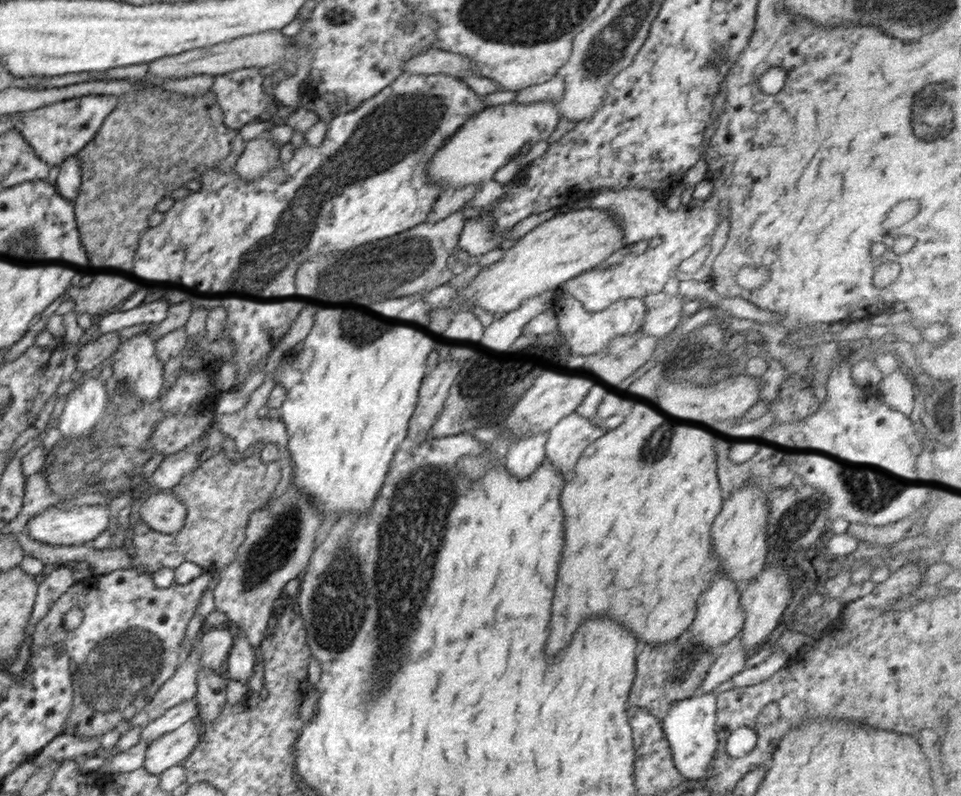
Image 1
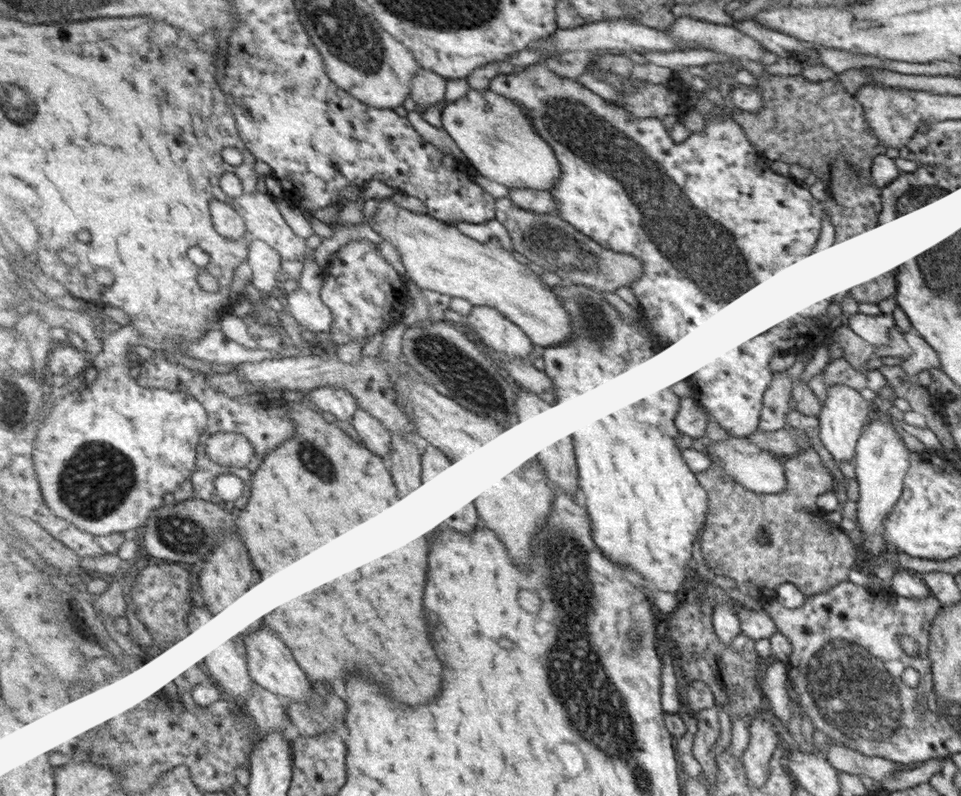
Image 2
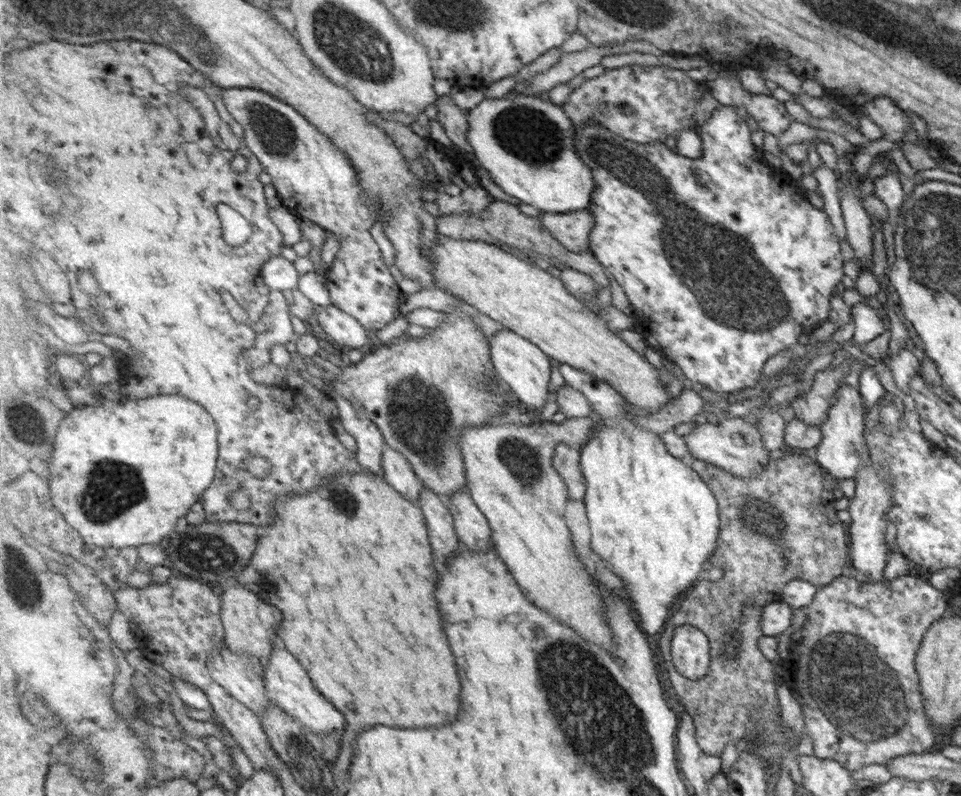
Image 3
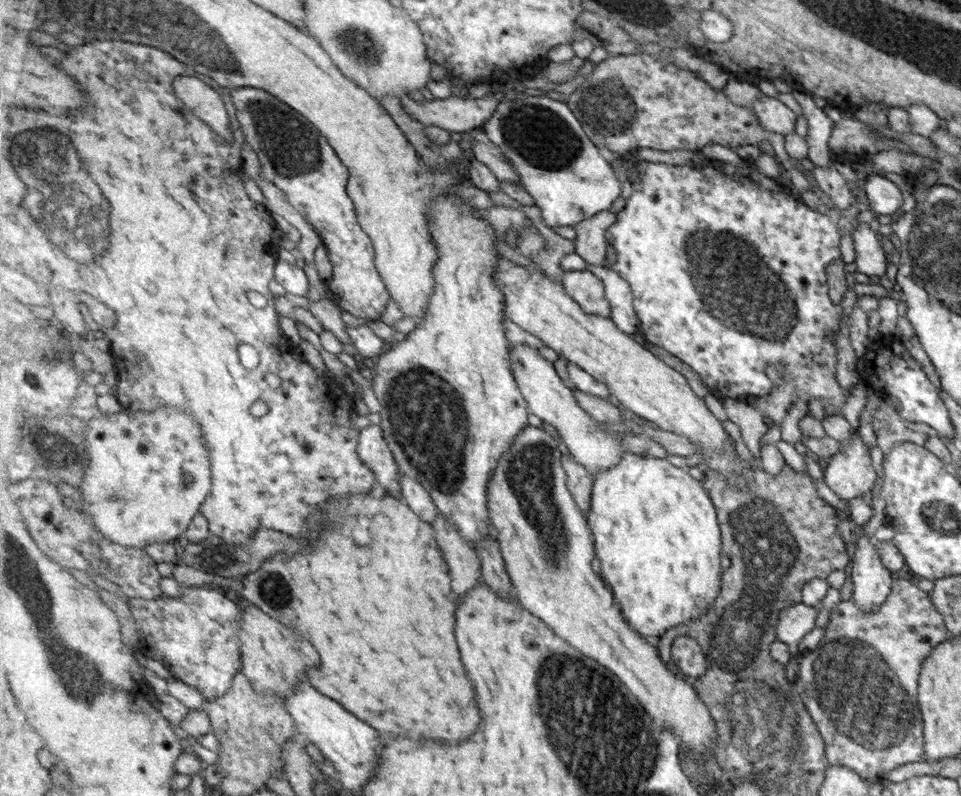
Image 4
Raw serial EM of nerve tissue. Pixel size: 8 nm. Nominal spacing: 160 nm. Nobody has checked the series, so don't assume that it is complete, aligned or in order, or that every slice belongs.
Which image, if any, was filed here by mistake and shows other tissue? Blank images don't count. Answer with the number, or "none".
none

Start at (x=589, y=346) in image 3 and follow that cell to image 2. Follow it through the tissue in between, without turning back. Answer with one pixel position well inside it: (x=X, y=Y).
(x=436, y=255)

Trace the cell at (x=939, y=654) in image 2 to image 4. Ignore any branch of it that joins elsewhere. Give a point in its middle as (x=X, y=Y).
(x=949, y=693)

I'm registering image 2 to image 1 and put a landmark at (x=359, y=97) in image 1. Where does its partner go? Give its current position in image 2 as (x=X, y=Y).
(x=594, y=82)

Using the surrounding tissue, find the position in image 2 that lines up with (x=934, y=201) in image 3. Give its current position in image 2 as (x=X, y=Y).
(x=927, y=190)

